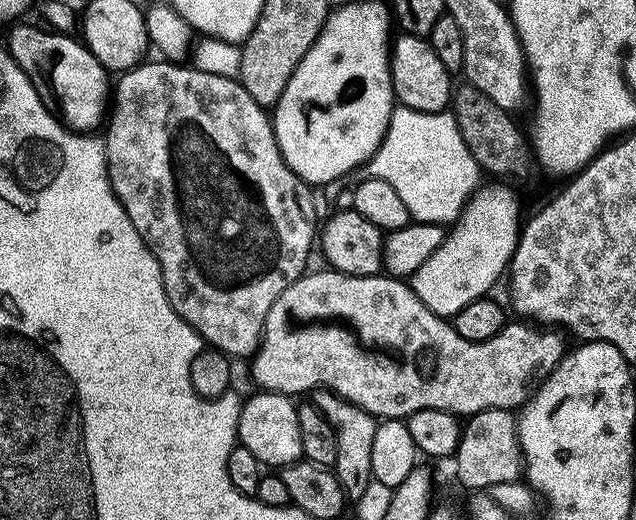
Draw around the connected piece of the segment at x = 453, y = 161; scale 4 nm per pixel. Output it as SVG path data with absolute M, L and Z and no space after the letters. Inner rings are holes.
M399 106L391 115L383 144L369 165L370 175L389 182L405 202L412 221L451 226L481 187L481 169L450 111L421 114Z

